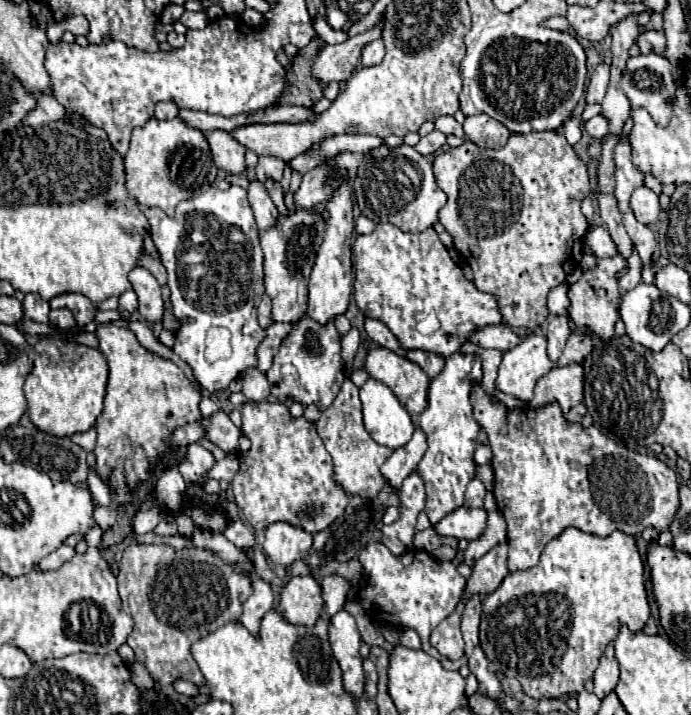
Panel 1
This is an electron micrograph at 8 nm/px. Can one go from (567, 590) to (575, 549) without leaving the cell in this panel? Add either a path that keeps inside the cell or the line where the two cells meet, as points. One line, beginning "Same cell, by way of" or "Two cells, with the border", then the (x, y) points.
Same cell, by way of (578, 564)

